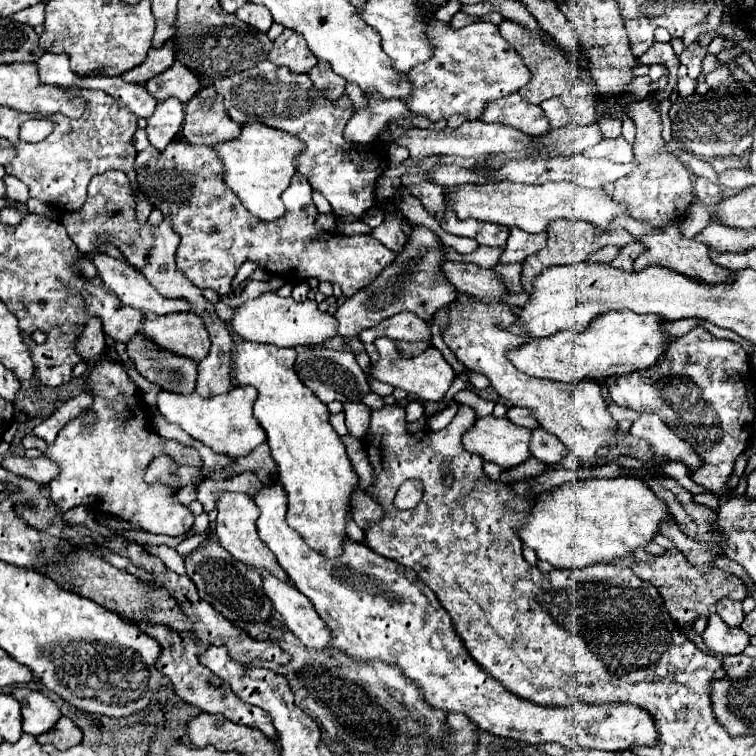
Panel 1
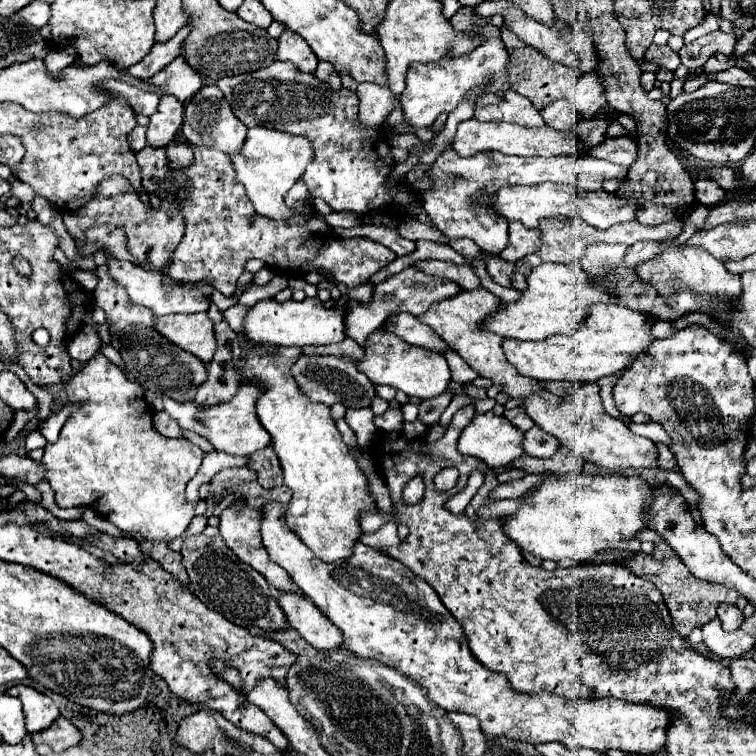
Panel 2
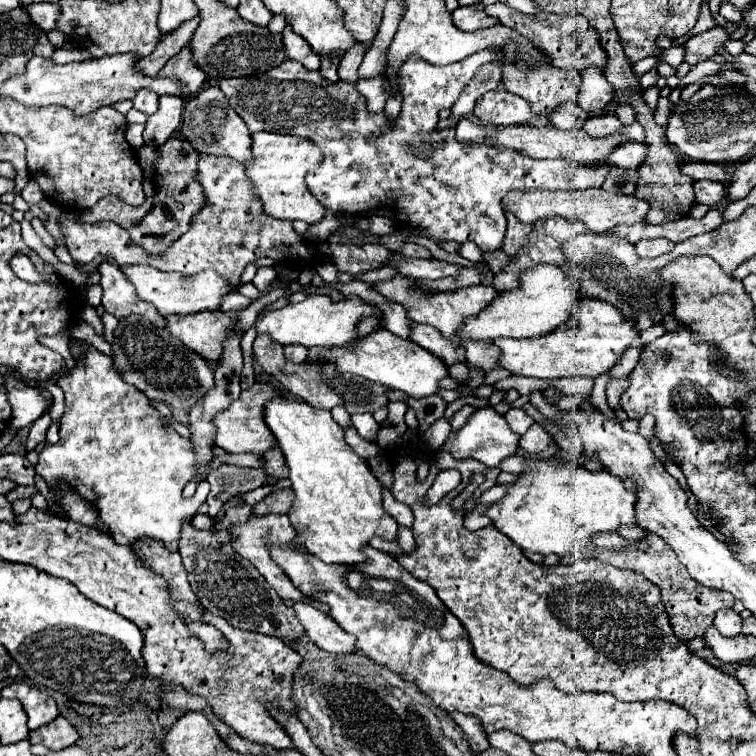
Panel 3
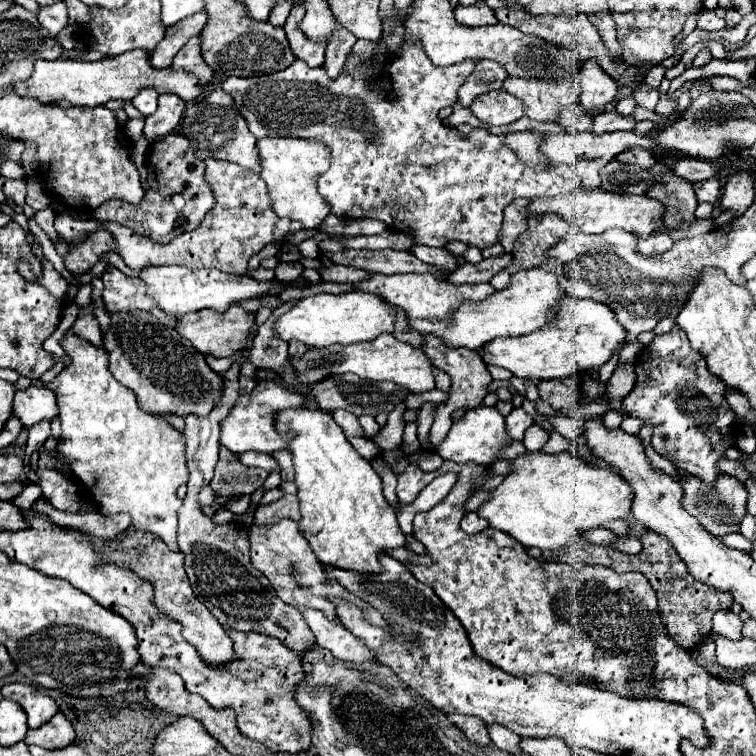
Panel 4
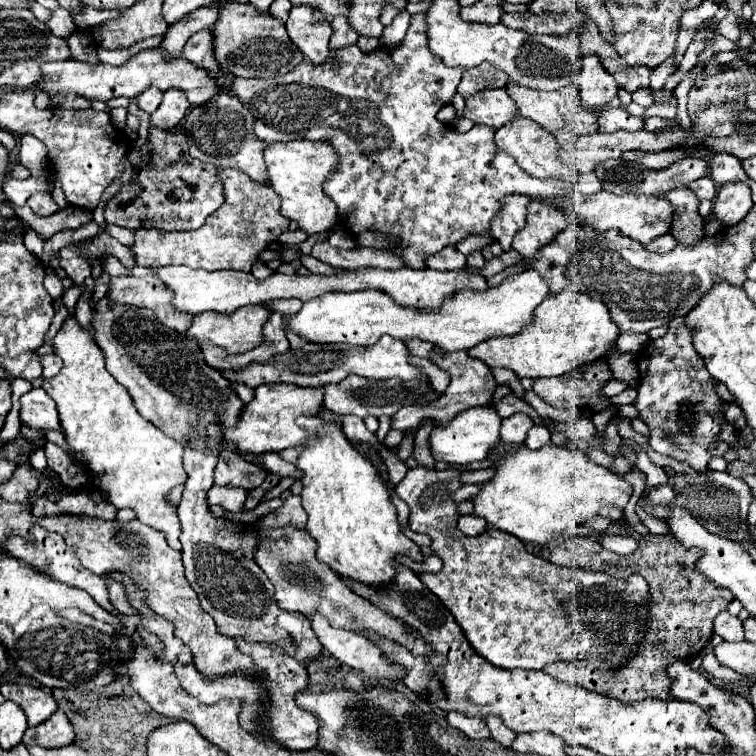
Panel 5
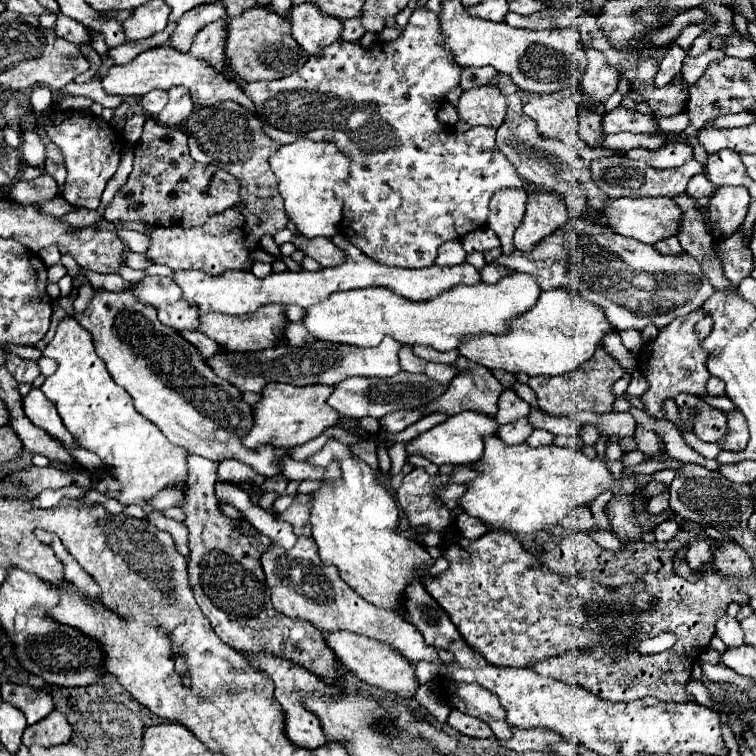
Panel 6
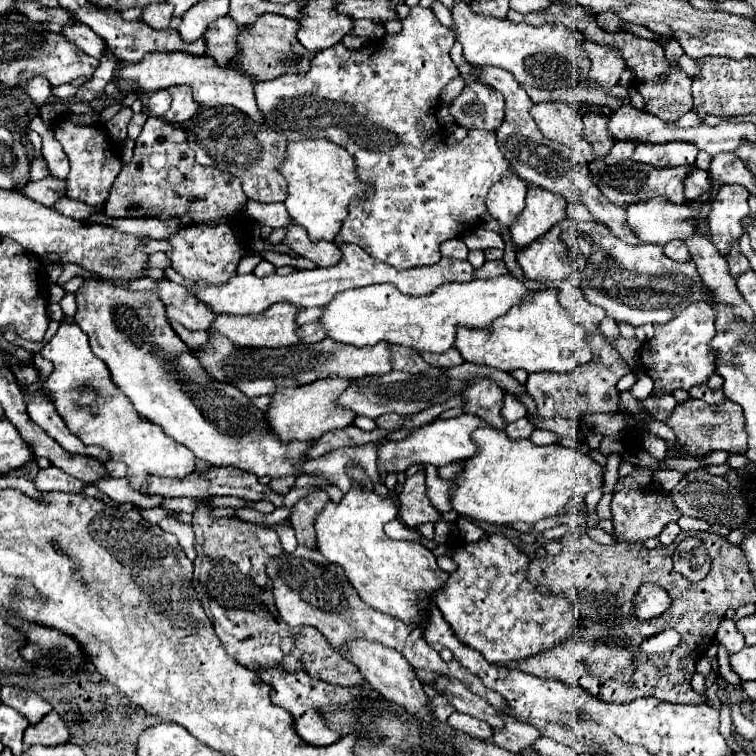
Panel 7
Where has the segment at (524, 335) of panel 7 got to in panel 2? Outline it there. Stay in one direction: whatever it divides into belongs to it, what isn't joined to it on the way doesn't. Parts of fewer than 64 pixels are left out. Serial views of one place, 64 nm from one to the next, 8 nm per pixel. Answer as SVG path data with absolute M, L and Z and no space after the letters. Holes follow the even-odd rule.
M596 304L588 314L588 320L572 334L556 334L536 342L506 340L504 354L508 362L524 376L536 380L568 380L568 382L596 382L604 376L622 372L634 360L638 360L646 348L654 342L652 322L626 306Z

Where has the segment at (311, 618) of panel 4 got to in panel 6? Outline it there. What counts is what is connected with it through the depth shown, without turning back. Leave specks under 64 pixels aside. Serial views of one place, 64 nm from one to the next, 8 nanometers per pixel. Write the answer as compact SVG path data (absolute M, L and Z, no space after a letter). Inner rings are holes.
M322 632L324 634L324 640L328 644L328 648L332 648L332 652L336 654L338 662L342 666L346 666L348 670L356 672L360 680L372 684L372 686L378 686L378 688L384 688L388 692L394 692L398 696L414 696L418 684L416 684L416 676L414 676L414 670L412 666L408 664L408 660L404 656L400 656L398 650L394 650L392 646L388 644L382 644L382 642L376 642L368 636L360 636L360 634L354 634L354 632Z

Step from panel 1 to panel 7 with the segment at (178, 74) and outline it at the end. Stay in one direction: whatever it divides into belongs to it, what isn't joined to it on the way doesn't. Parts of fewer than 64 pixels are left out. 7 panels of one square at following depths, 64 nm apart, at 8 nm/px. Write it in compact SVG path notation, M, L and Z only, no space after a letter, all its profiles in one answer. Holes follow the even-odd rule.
M222 16L220 20L214 20L206 32L206 56L216 60L216 66L224 68L236 54L236 28L240 28L230 16Z

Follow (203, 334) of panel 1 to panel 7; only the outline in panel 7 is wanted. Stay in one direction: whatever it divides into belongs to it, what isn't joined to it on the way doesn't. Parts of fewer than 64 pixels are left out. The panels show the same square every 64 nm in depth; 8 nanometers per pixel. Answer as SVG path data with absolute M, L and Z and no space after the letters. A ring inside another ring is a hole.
M272 304L268 310L256 314L256 316L232 316L232 314L216 314L214 322L210 324L208 332L216 332L226 336L234 346L242 348L278 348L278 346L292 346L298 344L296 340L296 328L294 322L298 308L292 304Z

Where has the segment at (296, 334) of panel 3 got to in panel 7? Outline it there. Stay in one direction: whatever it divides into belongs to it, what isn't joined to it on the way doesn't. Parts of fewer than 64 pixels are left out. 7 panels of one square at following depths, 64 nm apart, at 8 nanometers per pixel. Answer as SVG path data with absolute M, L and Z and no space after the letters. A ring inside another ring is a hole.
M510 274L498 276L496 280L444 284L444 288L436 288L436 292L430 292L428 296L404 296L392 288L392 284L378 284L336 294L334 300L324 306L324 314L318 322L328 338L352 346L374 346L388 340L418 352L446 352L454 346L458 328L490 330L496 318L504 316L512 306L520 306L522 298L530 292L524 278L514 278Z

